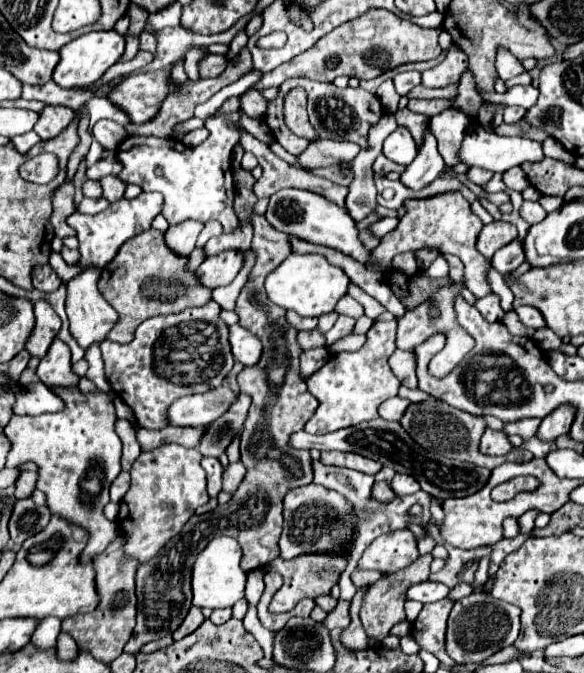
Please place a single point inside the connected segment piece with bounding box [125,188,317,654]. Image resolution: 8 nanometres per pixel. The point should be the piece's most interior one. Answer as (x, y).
(281, 405)

